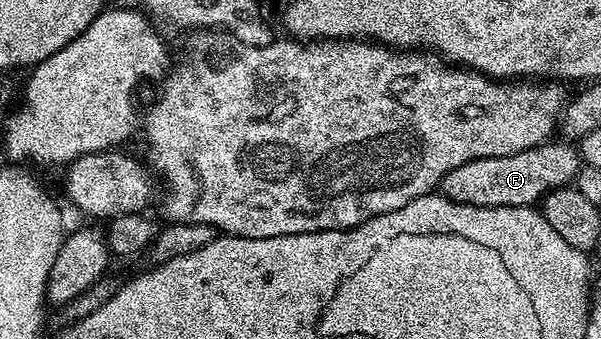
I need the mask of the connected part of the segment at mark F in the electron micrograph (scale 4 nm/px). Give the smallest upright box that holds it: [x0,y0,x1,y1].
[439,140,582,206]

